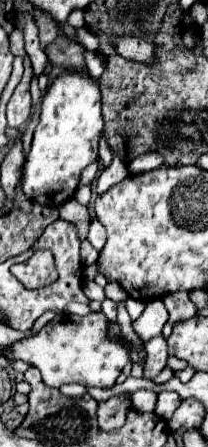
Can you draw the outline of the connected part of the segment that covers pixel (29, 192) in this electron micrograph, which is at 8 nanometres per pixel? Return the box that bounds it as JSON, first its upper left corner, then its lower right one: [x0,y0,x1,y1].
[21,71,103,207]

